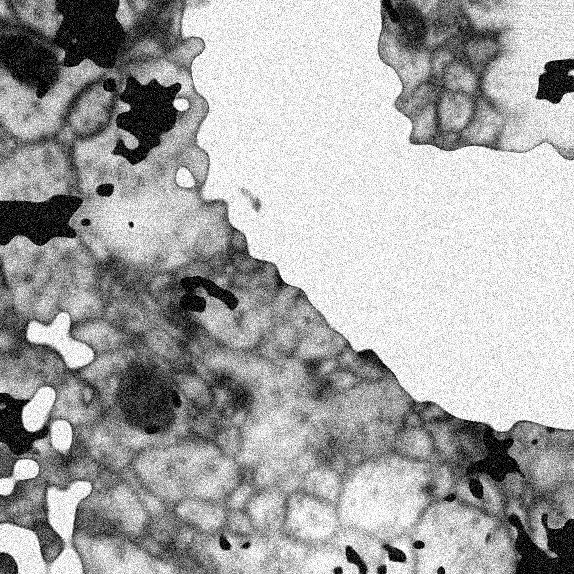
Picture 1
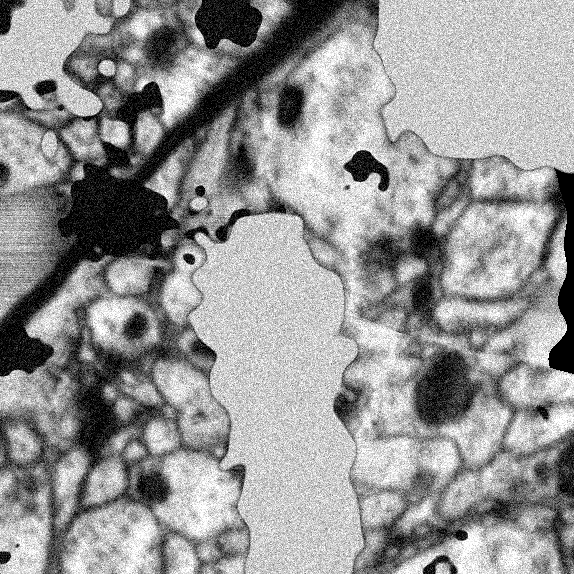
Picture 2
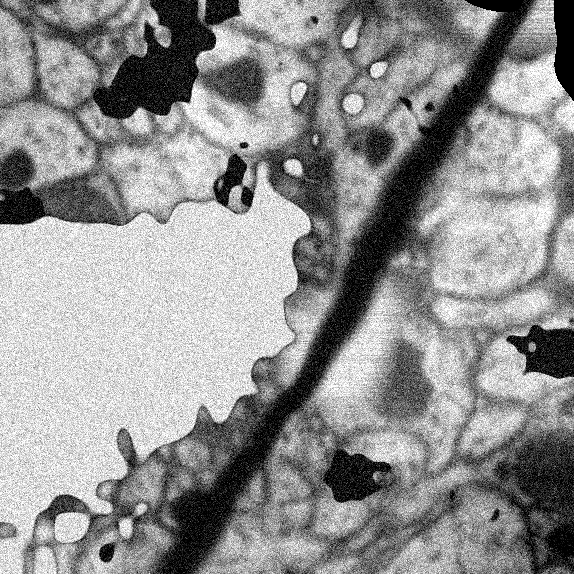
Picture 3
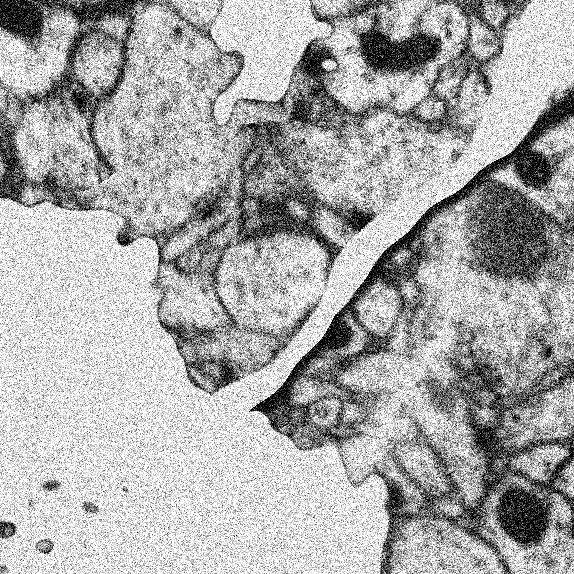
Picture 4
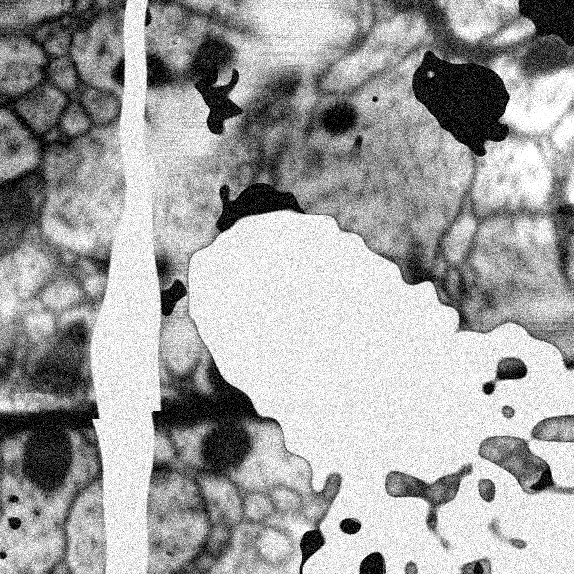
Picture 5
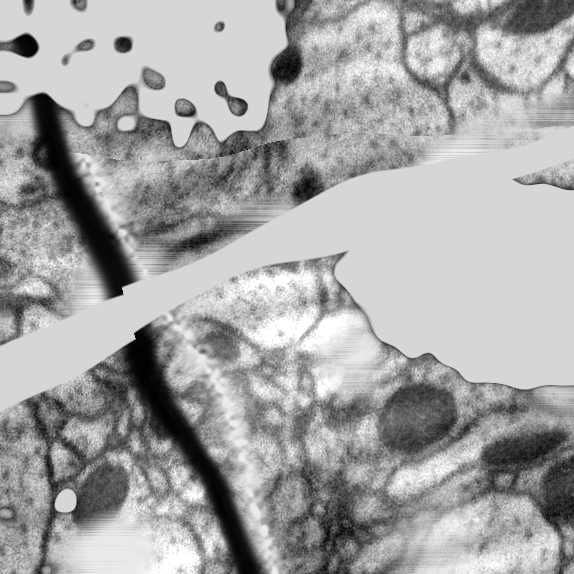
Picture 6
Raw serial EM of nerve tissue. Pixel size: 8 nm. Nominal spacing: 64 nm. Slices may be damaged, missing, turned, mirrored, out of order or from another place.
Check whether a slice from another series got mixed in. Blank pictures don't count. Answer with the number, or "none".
none

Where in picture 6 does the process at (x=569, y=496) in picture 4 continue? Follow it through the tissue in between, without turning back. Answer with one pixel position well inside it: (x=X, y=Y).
(x=64, y=464)

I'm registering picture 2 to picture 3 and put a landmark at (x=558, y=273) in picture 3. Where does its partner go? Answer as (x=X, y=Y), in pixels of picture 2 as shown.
(x=554, y=267)

